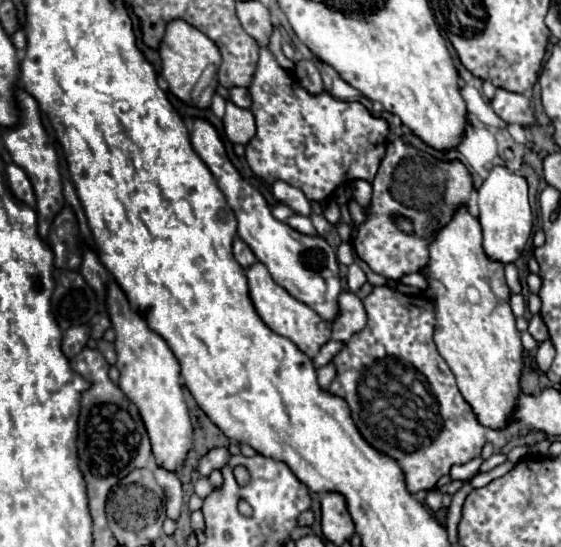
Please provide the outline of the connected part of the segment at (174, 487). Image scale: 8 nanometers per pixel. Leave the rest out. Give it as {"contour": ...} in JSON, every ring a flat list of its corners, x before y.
{"contour":[[163,468,155,470,155,478,159,482,159,486,165,492,165,504,167,504,167,518,175,520,179,518,181,506,183,506,183,490,181,490,181,482,173,472,167,472]]}

